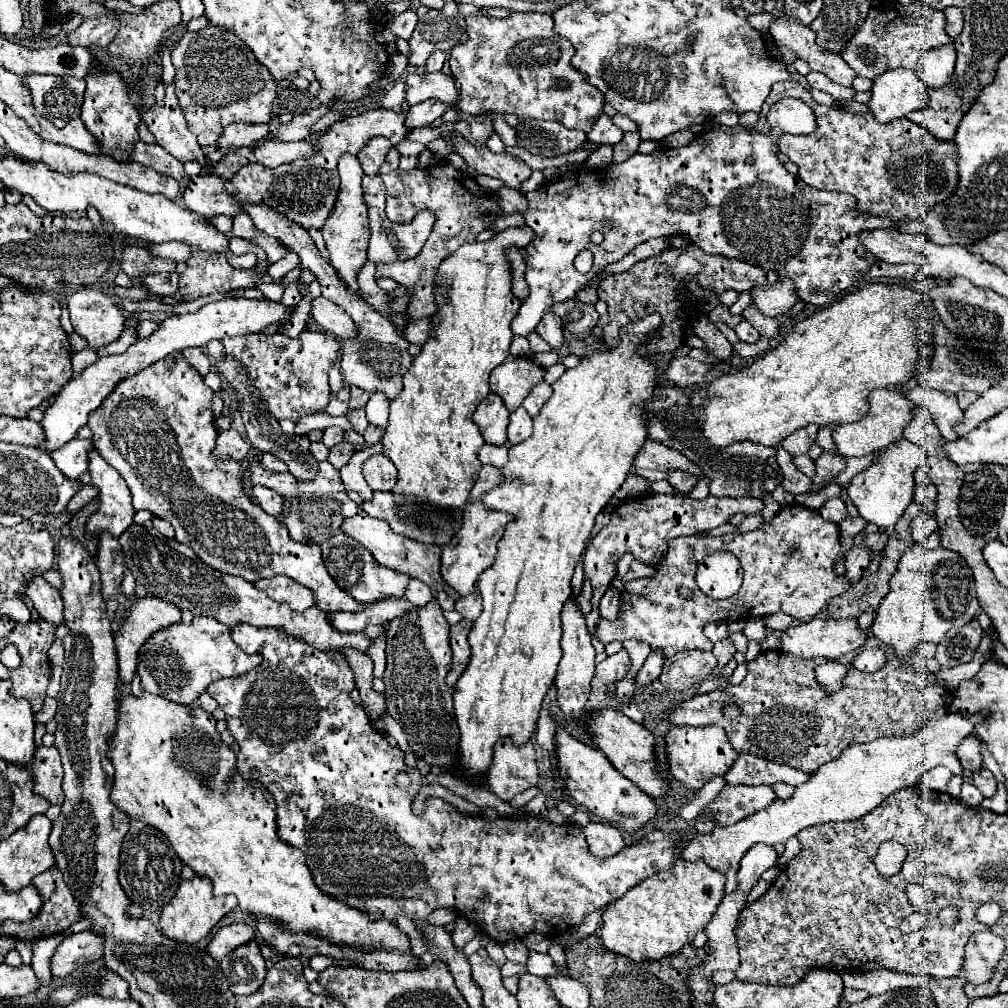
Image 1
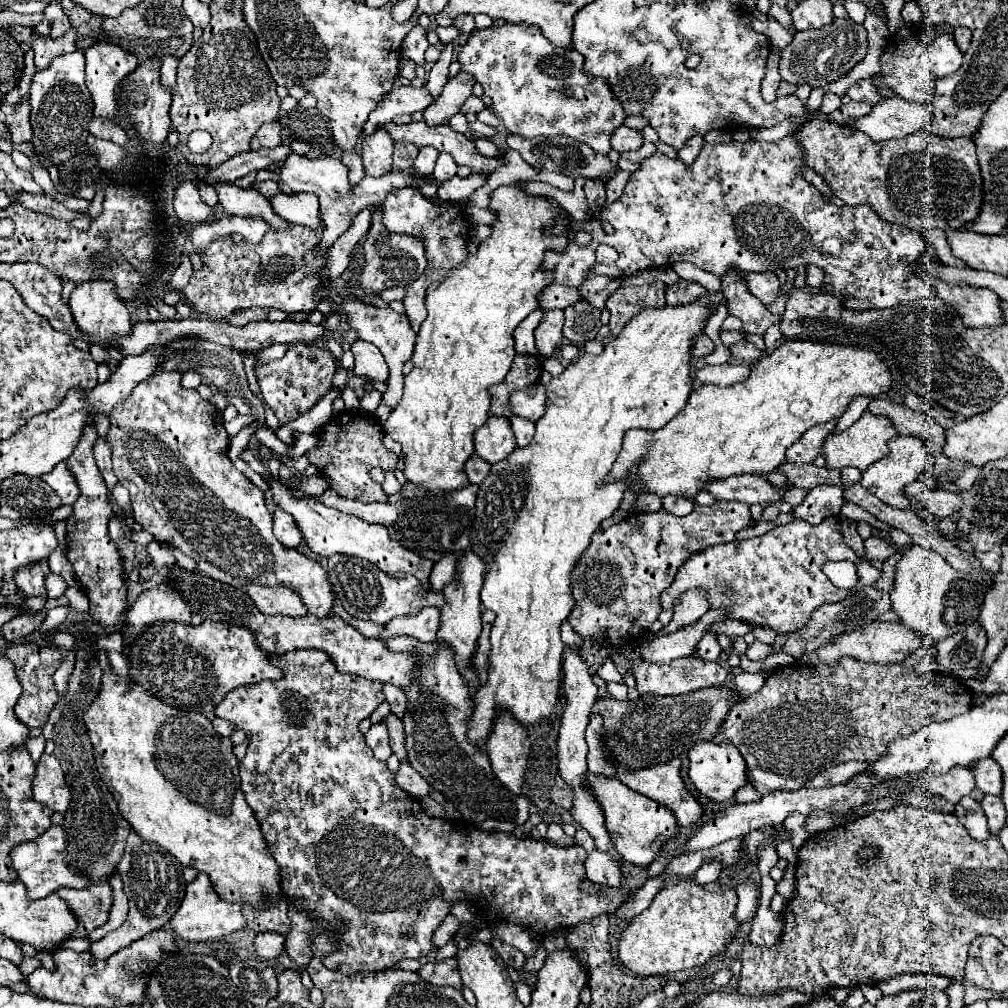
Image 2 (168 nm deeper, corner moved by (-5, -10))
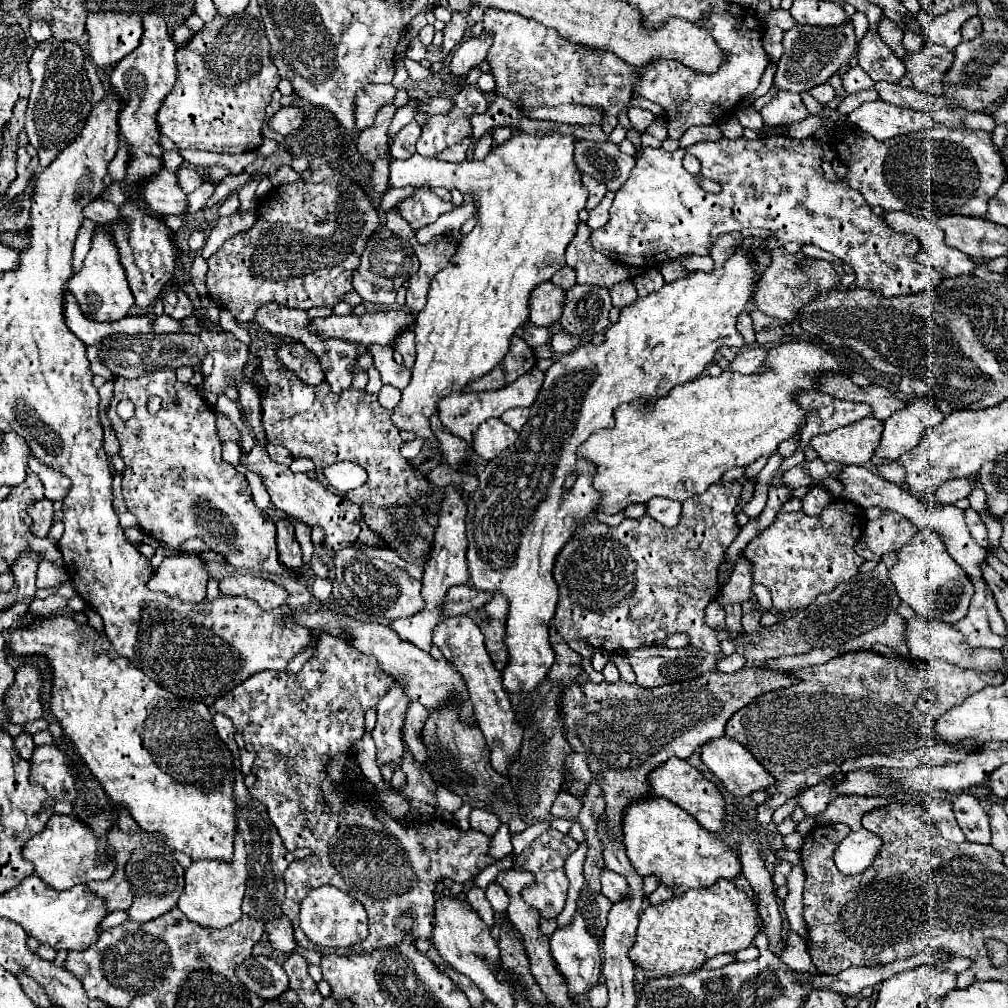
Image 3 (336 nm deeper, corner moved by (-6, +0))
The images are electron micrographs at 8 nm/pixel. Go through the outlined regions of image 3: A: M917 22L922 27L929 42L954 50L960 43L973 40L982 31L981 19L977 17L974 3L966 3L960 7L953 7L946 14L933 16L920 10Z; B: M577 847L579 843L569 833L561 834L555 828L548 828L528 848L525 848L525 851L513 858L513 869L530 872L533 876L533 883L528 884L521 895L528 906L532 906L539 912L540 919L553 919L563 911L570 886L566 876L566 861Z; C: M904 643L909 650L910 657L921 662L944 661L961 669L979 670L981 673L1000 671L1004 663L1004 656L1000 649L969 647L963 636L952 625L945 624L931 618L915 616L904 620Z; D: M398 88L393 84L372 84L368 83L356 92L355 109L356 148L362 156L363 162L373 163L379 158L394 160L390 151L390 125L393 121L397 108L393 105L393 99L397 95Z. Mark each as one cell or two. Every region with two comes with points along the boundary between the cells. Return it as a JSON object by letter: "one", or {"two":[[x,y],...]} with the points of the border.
{"A":{"two":[[976,15],[972,15],[961,25],[960,33],[963,41]]},"B":"one","C":"one","D":{"two":[[392,103],[383,105],[377,111],[371,125],[358,131]]}}

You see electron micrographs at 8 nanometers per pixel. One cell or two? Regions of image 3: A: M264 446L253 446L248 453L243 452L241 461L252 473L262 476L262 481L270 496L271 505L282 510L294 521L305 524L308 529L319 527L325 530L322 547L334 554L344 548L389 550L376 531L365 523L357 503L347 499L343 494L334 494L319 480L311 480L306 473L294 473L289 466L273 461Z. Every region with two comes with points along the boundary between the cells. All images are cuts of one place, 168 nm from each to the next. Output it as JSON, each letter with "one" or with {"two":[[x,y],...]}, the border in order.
{"A":"one"}

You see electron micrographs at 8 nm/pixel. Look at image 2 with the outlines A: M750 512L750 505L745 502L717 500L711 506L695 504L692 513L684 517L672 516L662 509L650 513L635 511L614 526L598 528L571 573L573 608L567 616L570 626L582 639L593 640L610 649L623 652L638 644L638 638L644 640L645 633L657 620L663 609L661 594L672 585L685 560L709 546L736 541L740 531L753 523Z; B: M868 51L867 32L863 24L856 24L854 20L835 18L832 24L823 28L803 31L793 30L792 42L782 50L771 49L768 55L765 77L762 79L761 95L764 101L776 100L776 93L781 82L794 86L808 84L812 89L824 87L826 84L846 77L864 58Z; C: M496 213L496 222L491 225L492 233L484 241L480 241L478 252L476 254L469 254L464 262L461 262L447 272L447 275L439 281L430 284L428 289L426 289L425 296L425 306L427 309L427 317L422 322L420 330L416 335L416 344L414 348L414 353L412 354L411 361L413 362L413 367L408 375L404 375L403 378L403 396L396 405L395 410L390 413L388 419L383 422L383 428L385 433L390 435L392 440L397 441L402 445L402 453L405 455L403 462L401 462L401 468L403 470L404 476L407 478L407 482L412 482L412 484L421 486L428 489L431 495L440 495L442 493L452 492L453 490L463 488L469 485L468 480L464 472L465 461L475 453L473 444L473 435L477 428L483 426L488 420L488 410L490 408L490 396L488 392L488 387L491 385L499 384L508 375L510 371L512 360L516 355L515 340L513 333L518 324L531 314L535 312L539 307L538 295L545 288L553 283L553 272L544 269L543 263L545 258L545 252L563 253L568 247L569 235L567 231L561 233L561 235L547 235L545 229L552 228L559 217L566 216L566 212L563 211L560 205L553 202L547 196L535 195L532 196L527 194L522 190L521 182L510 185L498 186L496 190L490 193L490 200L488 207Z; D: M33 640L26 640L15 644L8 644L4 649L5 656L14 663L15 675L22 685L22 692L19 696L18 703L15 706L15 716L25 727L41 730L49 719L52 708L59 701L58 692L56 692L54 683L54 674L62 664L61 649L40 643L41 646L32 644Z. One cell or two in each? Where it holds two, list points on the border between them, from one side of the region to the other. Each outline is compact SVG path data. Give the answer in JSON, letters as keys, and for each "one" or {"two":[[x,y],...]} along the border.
{"A":"one","B":{"two":[[779,50],[777,71],[781,81]]},"C":"one","D":"one"}

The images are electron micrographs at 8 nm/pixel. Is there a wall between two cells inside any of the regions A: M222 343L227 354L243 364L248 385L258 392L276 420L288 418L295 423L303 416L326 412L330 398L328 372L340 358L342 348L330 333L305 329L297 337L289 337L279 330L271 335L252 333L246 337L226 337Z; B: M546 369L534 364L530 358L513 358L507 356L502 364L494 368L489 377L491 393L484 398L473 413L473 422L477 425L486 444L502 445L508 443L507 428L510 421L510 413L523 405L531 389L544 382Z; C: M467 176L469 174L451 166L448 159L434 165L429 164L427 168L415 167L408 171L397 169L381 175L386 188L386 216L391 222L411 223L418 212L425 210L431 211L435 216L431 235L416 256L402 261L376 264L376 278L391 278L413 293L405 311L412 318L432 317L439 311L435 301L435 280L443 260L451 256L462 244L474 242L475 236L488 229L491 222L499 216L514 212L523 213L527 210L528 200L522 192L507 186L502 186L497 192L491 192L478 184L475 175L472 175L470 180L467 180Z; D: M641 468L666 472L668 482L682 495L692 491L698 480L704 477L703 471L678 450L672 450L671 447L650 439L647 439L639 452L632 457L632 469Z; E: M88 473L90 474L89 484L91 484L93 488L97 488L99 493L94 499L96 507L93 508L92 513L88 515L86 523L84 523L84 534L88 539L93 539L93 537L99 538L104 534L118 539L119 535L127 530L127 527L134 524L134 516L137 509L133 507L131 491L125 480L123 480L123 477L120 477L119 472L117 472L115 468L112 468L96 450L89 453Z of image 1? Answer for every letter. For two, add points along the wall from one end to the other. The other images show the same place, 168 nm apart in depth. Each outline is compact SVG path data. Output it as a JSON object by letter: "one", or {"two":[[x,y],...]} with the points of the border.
{"A":"one","B":{"two":[[491,391],[494,391],[501,398],[504,406],[510,412]]},"C":"one","D":{"two":[[666,472],[671,468],[686,469],[700,477]]},"E":"one"}

